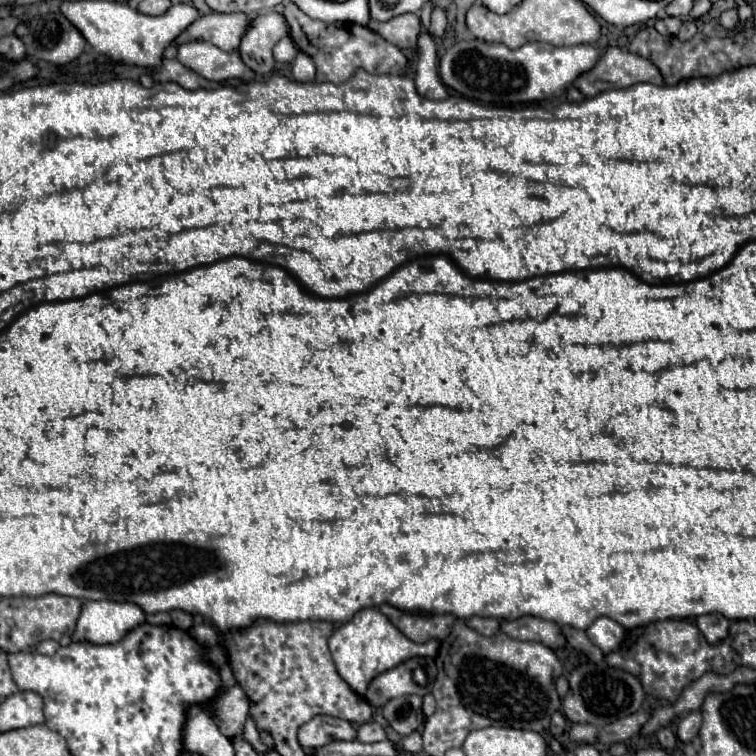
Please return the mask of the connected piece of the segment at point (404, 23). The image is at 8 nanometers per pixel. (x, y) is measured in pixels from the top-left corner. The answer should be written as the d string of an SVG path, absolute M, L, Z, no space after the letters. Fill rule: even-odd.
M403 13L401 17L393 17L389 21L369 21L369 29L379 33L383 39L393 43L399 49L413 49L417 37L421 33L419 17L413 13Z

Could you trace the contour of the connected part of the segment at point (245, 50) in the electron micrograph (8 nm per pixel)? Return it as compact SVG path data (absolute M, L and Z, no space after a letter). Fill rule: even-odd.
M271 11L271 13L259 13L259 17L255 15L249 31L245 33L245 37L239 45L241 59L257 75L271 73L273 63L275 63L271 49L287 33L289 33L289 29L287 29L285 17L281 13Z

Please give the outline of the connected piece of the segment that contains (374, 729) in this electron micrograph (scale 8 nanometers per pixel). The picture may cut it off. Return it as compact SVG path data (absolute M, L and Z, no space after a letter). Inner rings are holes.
M369 721L369 723L363 723L357 727L357 741L361 743L377 743L377 741L385 741L387 735L383 731L383 727L375 721Z

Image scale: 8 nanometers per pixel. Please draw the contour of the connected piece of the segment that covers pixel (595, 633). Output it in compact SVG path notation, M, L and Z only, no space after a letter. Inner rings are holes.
M599 617L591 623L591 627L587 629L587 635L603 653L611 653L611 651L619 649L625 629L609 617Z

